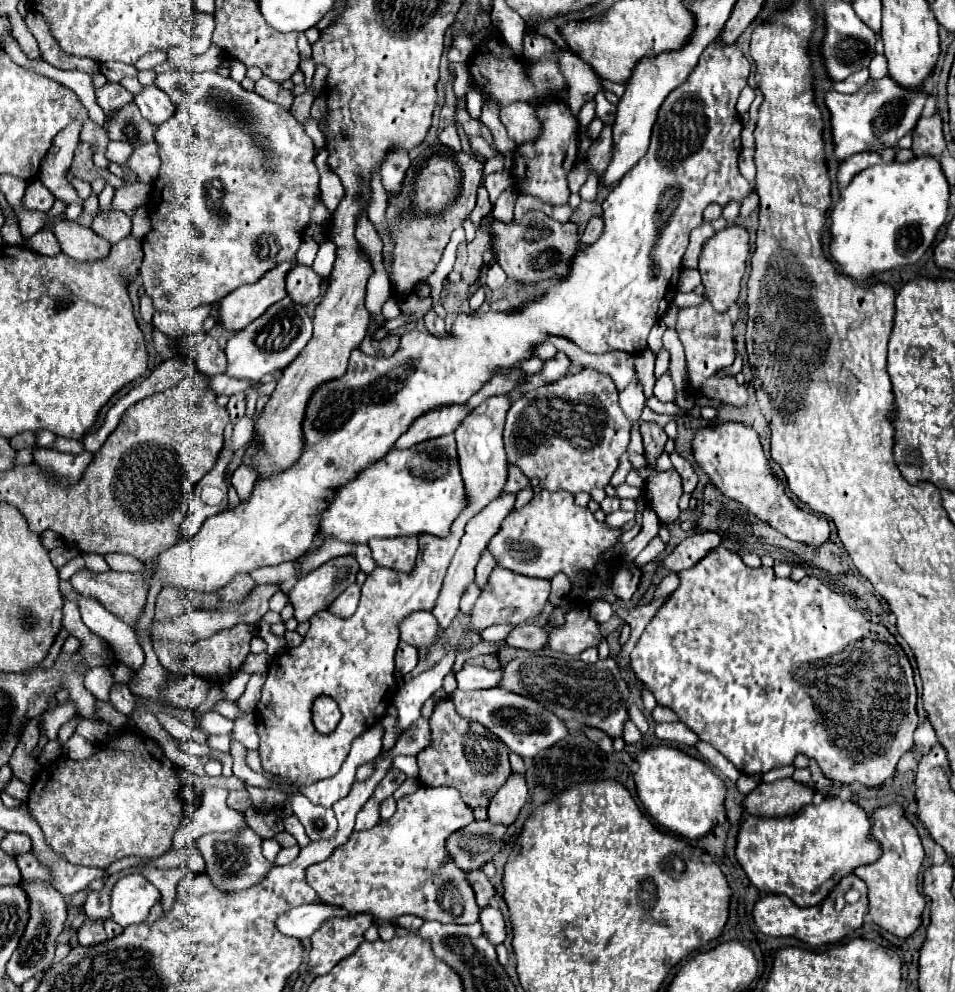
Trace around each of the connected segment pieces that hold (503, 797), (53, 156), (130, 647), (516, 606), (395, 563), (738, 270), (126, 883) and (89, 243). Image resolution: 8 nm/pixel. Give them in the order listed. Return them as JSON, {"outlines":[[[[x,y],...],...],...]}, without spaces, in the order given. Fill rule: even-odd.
{"outlines":[[[[511,774],[509,780],[505,782],[505,786],[501,786],[501,790],[497,792],[497,796],[493,796],[487,812],[487,820],[491,824],[505,824],[511,826],[517,816],[519,810],[523,808],[527,800],[527,786],[525,786],[525,776],[517,776]]],[[[73,122],[55,136],[53,146],[51,146],[49,154],[45,156],[43,166],[39,170],[39,174],[41,174],[39,180],[53,192],[55,198],[59,198],[67,204],[83,206],[81,198],[75,194],[75,188],[69,186],[69,182],[65,178],[65,168],[71,166],[73,152],[79,144],[79,132],[81,132],[81,122]]],[[[67,590],[63,596],[67,600],[77,600],[83,622],[113,648],[119,662],[133,670],[141,668],[145,656],[132,627],[119,618],[113,618],[113,614],[97,600],[85,598],[77,590]]],[[[495,566],[495,570],[491,572],[487,588],[481,592],[481,596],[475,602],[475,608],[471,612],[471,626],[479,632],[491,624],[511,624],[511,626],[523,624],[529,618],[541,614],[543,606],[549,600],[549,590],[551,590],[549,580],[527,578],[527,576],[521,576],[521,574],[515,574],[511,570]]],[[[399,536],[397,540],[369,540],[373,560],[377,566],[395,568],[401,572],[413,570],[417,558],[417,536]]],[[[739,224],[715,232],[715,236],[705,242],[703,252],[699,256],[699,272],[701,282],[705,286],[705,294],[717,312],[727,312],[729,306],[737,302],[741,292],[741,278],[747,268],[747,256],[749,256],[749,234]]],[[[125,874],[111,888],[111,918],[123,928],[141,924],[159,896],[159,890],[141,874]]],[[[71,220],[55,222],[51,226],[51,232],[59,240],[61,250],[79,262],[91,262],[91,260],[105,258],[111,248],[111,244],[107,240],[101,240],[101,236],[97,236],[91,228],[85,228]]]]}

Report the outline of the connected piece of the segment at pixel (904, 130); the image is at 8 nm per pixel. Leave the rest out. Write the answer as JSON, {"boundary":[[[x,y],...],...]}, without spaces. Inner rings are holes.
{"boundary":[[[885,76],[881,80],[869,80],[855,94],[841,94],[837,90],[827,92],[825,104],[831,112],[831,128],[833,128],[837,160],[845,160],[851,154],[863,150],[897,146],[901,136],[909,134],[915,128],[927,98],[929,92],[925,88],[915,88],[915,90],[901,88],[897,86],[897,82],[891,80],[891,76]]]}

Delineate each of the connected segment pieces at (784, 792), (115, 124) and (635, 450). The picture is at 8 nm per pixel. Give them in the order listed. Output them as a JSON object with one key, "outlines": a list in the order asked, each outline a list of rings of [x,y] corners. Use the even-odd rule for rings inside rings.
{"outlines":[[[[793,778],[777,780],[777,782],[761,782],[747,798],[745,812],[755,816],[789,816],[799,812],[805,804],[811,804],[815,790],[807,784],[801,784]]],[[[129,104],[125,108],[121,108],[107,124],[105,124],[109,138],[111,140],[121,140],[121,142],[129,142],[133,146],[137,144],[147,144],[149,140],[155,140],[153,134],[157,128],[153,128],[153,124],[149,124],[149,120],[145,120],[137,108],[137,104]]],[[[639,424],[631,428],[631,444],[629,444],[629,456],[631,454],[645,454],[645,448],[643,448],[643,440],[641,440],[641,434],[639,434]]]]}

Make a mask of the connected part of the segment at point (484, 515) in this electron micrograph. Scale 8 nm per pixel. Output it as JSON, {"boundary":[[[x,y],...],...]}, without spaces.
{"boundary":[[[501,492],[501,496],[497,496],[487,508],[483,508],[483,512],[479,512],[477,516],[473,516],[467,526],[465,526],[465,536],[461,538],[461,544],[451,560],[451,566],[447,570],[447,576],[445,576],[445,582],[443,582],[443,588],[441,588],[441,594],[437,598],[437,604],[433,608],[433,614],[437,616],[441,628],[449,628],[453,618],[457,616],[459,612],[459,600],[463,596],[463,592],[467,590],[467,586],[475,580],[475,566],[481,558],[481,552],[487,548],[487,542],[491,540],[491,536],[499,530],[503,518],[513,510],[515,506],[515,494],[507,494],[507,492]]]}

